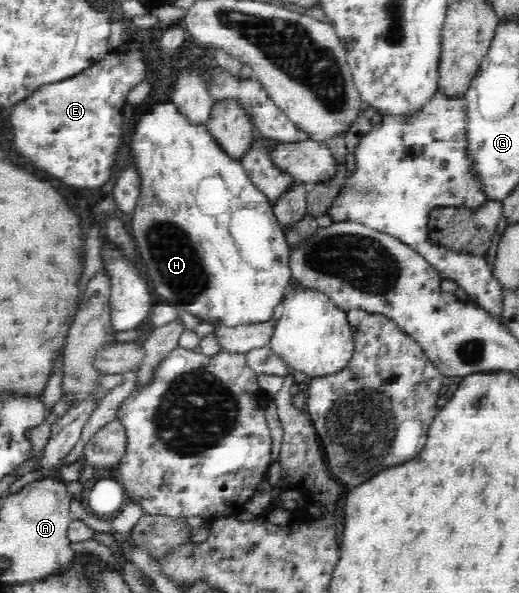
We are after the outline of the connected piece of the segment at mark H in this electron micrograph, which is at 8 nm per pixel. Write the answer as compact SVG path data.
M171 101L156 104L156 108L152 108L150 112L146 112L136 122L133 122L133 126L135 127L130 135L128 148L130 148L133 158L132 164L138 166L142 183L141 194L133 210L131 236L138 246L140 258L146 262L146 274L152 282L156 296L160 296L166 305L173 306L179 313L190 313L194 318L198 318L201 322L208 322L212 326L236 328L236 326L260 325L272 320L274 308L282 302L291 289L292 275L289 267L289 244L285 239L285 230L276 219L272 203L266 194L256 189L240 162L228 158L223 150L220 150L206 126L190 124Z

